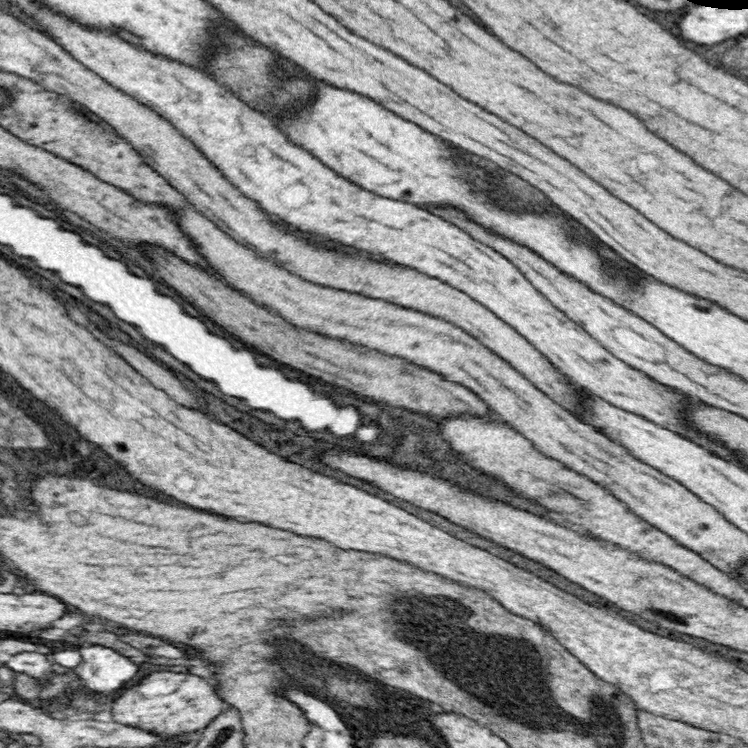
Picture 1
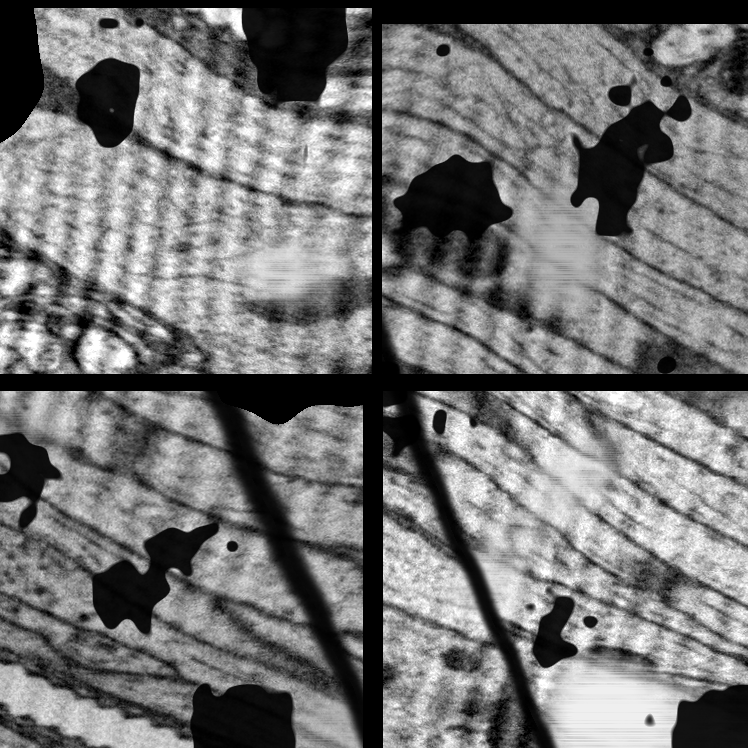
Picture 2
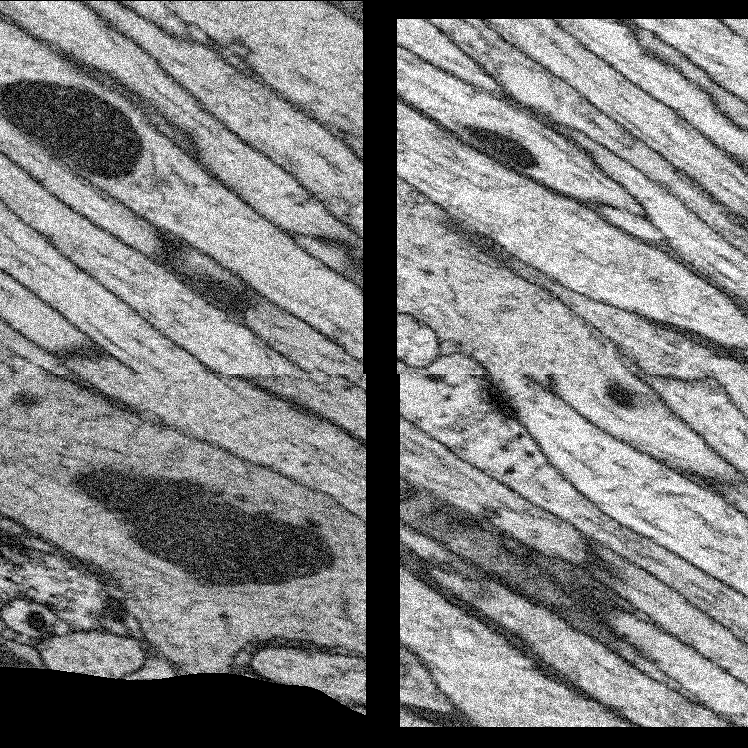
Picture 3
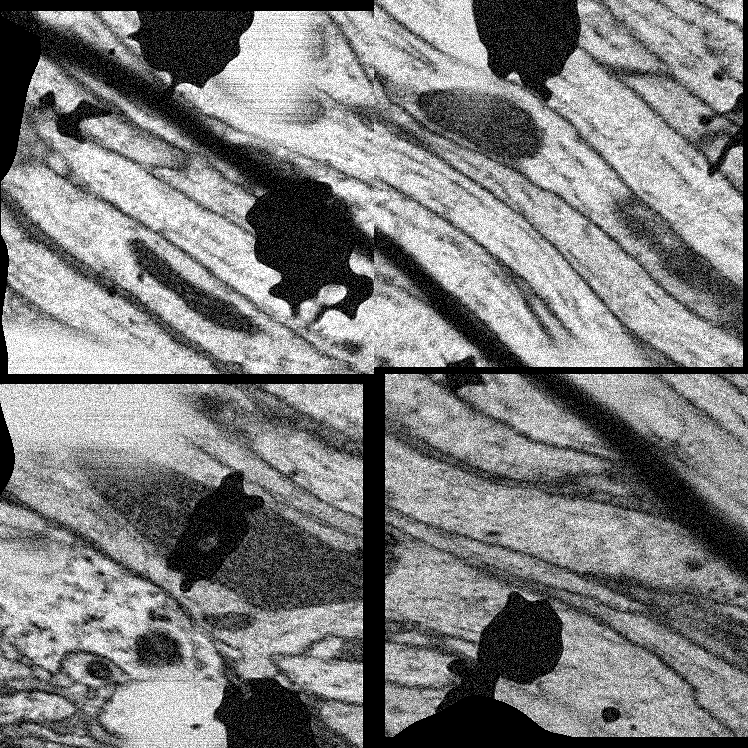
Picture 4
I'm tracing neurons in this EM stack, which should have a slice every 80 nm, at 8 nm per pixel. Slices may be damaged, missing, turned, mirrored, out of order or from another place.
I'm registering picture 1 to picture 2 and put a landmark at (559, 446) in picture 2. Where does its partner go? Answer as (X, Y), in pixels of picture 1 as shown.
(591, 396)

